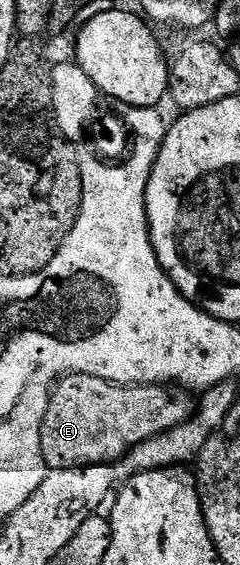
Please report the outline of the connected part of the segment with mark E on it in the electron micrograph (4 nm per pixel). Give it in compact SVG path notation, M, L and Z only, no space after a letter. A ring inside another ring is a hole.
M64 375L54 384L48 413L42 422L42 452L52 471L114 463L133 447L185 423L196 410L196 399L189 390L177 385L119 385L98 375Z

